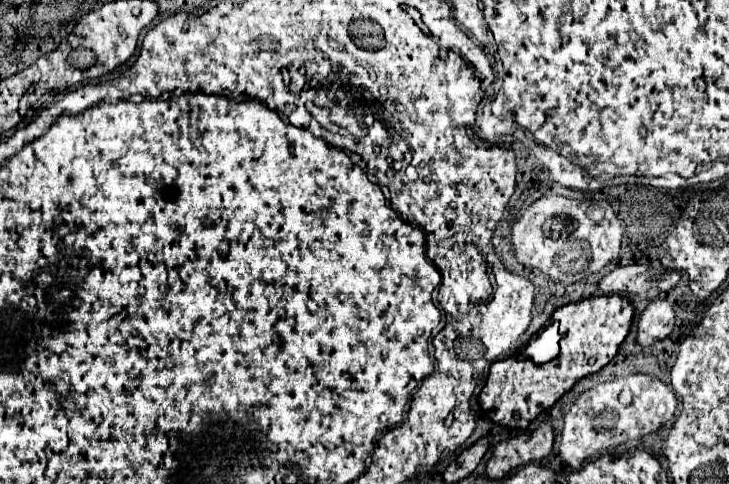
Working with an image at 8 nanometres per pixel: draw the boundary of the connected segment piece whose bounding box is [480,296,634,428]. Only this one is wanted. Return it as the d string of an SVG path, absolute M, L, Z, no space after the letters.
M598 296L598 298L586 298L586 300L580 300L574 304L566 304L566 306L558 308L554 316L560 322L560 330L567 330L566 336L562 336L560 341L558 358L554 358L546 364L536 364L530 358L520 360L520 358L510 356L506 360L496 360L496 364L490 366L488 380L480 394L480 406L484 412L490 414L492 422L496 422L500 426L508 426L508 428L528 428L528 424L542 412L542 406L544 406L544 410L552 408L554 402L558 398L562 398L580 378L604 368L616 356L620 344L624 342L626 334L630 332L634 306L628 298L622 298L622 296Z

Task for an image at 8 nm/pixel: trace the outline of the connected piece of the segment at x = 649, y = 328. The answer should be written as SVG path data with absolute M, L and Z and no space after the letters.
M656 298L648 308L644 310L640 324L638 324L638 344L650 346L658 340L664 340L676 326L674 308L666 302Z

